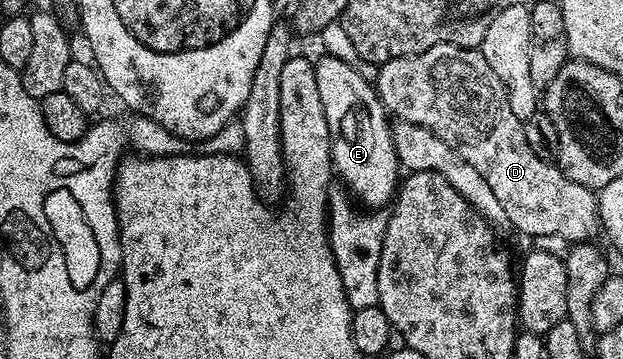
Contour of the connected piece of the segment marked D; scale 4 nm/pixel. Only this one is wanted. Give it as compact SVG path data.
M445 42L444 44L436 44L419 54L393 58L378 66L376 89L378 99L382 101L383 106L391 115L396 114L394 116L403 122L420 124L424 128L436 132L436 136L440 136L440 140L444 140L444 144L448 144L448 148L460 152L460 156L464 156L464 160L468 160L468 164L472 164L472 168L476 168L476 172L480 172L480 176L484 176L484 180L488 180L488 188L492 188L496 200L500 200L500 205L504 208L507 223L511 227L514 225L520 233L527 234L527 239L533 240L540 236L564 236L564 240L568 240L572 244L597 239L597 234L600 234L598 194L589 190L584 184L576 184L572 180L568 180L566 173L558 169L553 161L536 156L536 152L532 152L532 148L528 148L528 139L524 137L524 128L522 127L523 122L512 112L512 108L508 104L508 92L504 88L504 84L500 84L500 76L496 76L496 72L492 72L492 68L488 68L488 60L484 60L481 49Z

